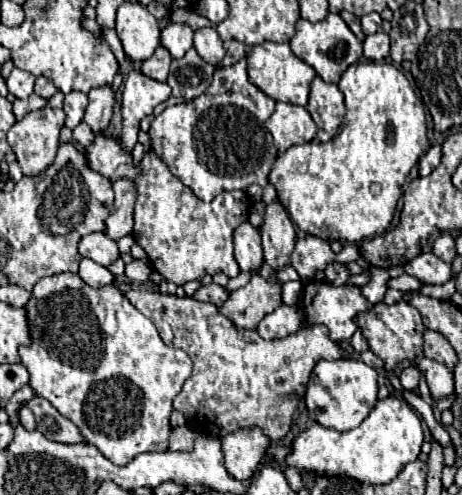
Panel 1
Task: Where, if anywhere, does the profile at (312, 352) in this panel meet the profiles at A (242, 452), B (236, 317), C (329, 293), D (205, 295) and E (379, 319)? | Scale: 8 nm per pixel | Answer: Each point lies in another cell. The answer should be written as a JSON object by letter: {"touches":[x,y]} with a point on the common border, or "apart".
{"A":{"touches":[249,427]},"B":{"touches":[232,322]},"C":{"touches":[325,328]},"D":{"touches":[205,301]},"E":"apart"}

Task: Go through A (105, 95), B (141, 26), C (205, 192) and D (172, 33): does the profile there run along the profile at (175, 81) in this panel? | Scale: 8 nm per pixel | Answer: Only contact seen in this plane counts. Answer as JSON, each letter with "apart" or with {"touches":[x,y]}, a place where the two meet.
{"A":"apart","B":"apart","C":{"touches":[206,88]},"D":{"touches":[183,55]}}

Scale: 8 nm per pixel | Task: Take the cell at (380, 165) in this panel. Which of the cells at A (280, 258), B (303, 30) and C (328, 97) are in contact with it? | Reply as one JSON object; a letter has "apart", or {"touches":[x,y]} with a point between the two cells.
{"A":{"touches":[288,214]},"B":{"touches":[346,69]},"C":{"touches":[341,121]}}

